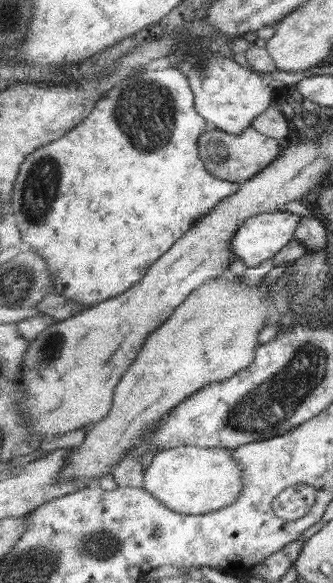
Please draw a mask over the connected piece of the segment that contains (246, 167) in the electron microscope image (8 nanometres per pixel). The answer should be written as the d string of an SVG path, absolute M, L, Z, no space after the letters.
M253 125L240 135L212 127L202 135L200 143L202 158L210 172L222 179L238 182L241 185L250 181L254 176L258 176L258 173L278 160L285 146L285 142L260 133Z

